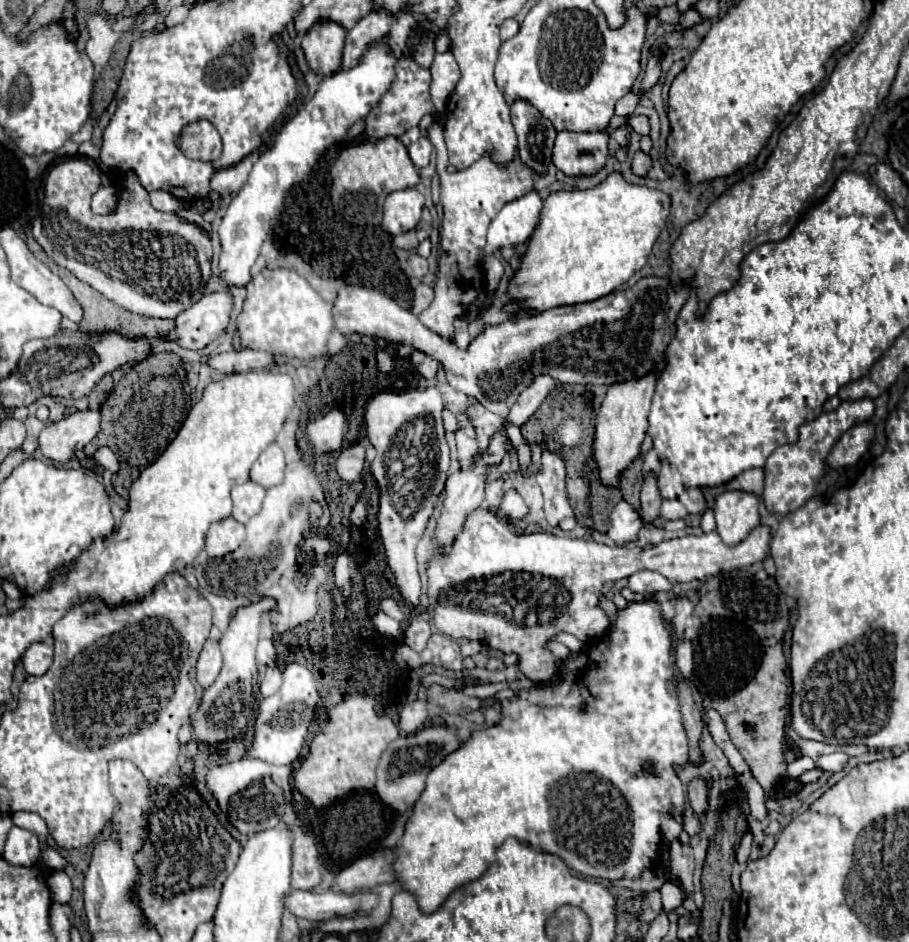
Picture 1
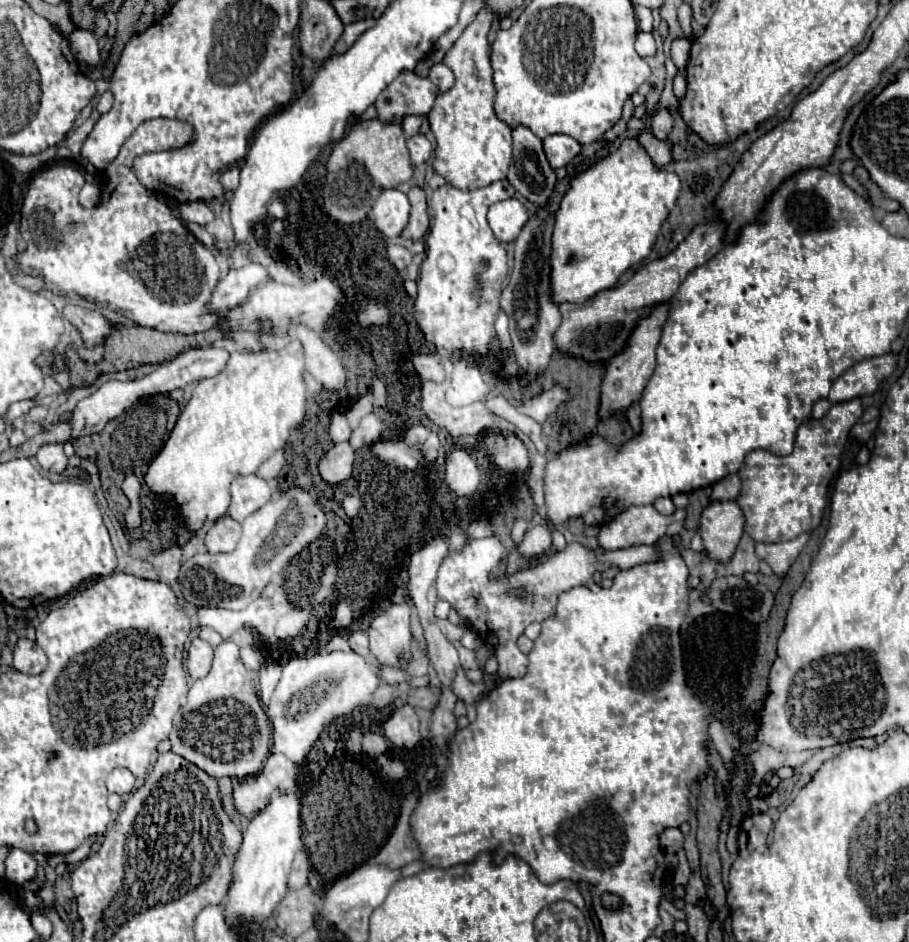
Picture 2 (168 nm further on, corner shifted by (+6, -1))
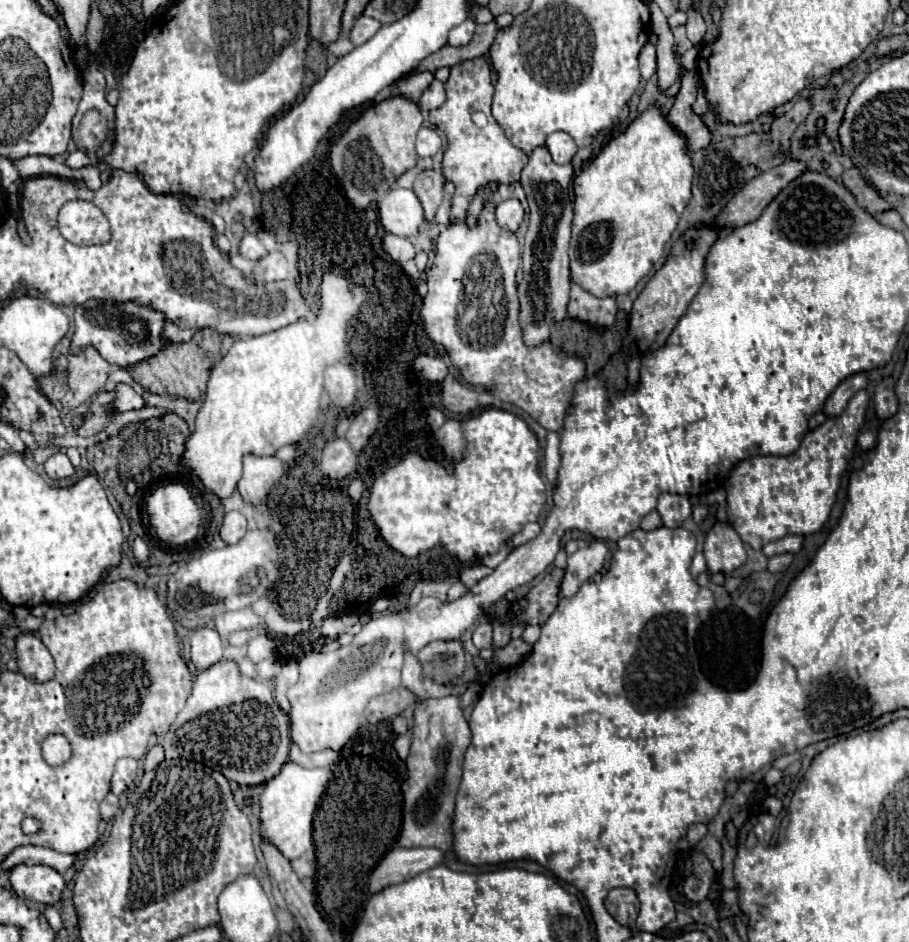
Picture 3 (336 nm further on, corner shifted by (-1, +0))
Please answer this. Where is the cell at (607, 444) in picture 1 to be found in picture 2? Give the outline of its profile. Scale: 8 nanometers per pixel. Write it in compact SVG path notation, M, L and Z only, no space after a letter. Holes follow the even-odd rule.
M657 305L647 319L639 321L639 327L633 331L633 335L631 335L627 347L623 349L623 353L619 353L611 361L611 365L607 367L607 373L605 373L603 385L601 385L599 419L607 419L611 415L627 413L627 409L633 403L639 403L639 399L645 391L645 383L651 379L651 375L655 371L655 349L659 345L661 327L663 327L665 319L667 319L667 305Z

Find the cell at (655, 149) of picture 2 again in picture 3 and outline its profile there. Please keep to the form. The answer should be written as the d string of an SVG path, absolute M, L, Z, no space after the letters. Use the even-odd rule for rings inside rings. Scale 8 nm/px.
M682 70L682 88L680 94L676 96L676 104L672 106L668 120L688 138L688 146L692 152L704 148L710 144L712 140L712 132L710 128L702 122L702 118L698 114L694 114L692 104L696 100L696 78L694 72L690 70Z

